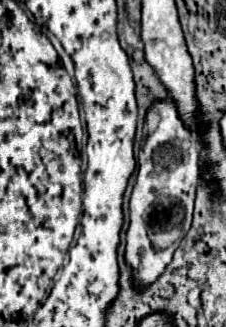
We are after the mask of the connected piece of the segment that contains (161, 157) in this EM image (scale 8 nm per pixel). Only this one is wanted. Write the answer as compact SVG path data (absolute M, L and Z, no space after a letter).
M171 99L157 101L161 121L153 133L145 133L139 153L139 173L131 193L129 211L131 225L127 231L127 251L125 259L133 267L135 285L151 285L169 265L173 251L177 249L181 237L191 227L193 201L199 185L199 141L195 133L183 127L175 103Z

